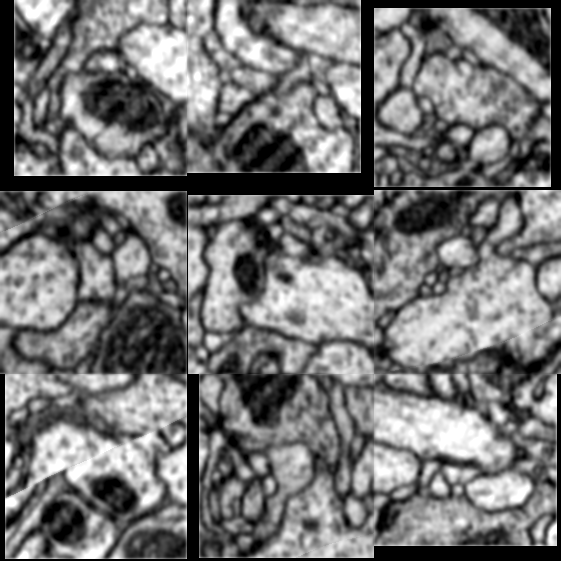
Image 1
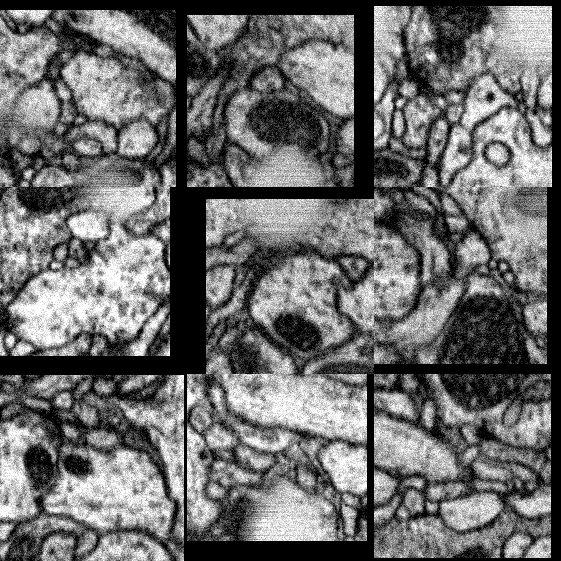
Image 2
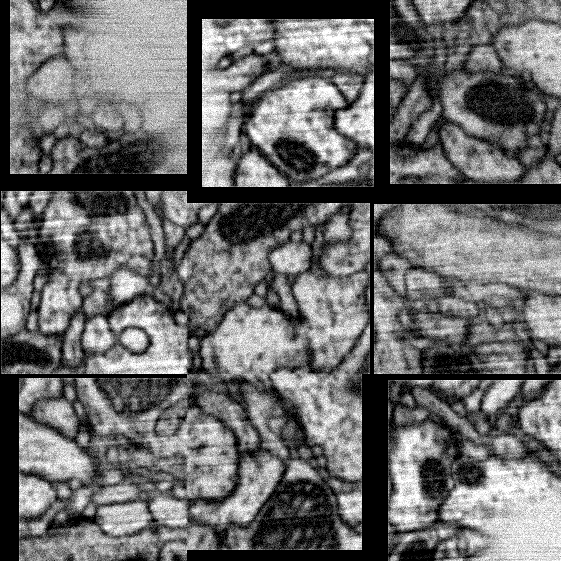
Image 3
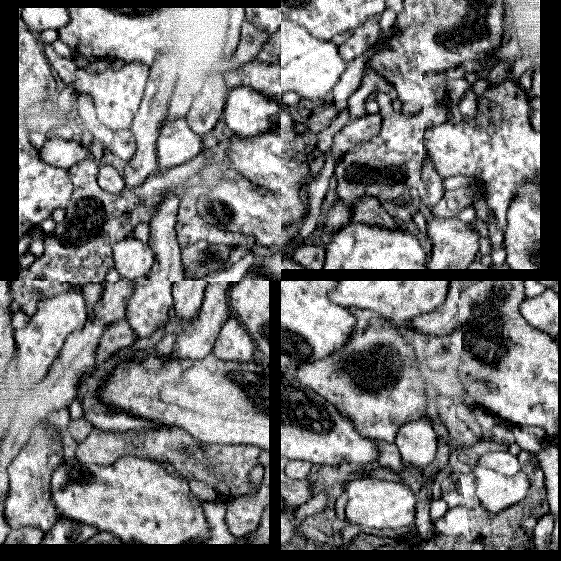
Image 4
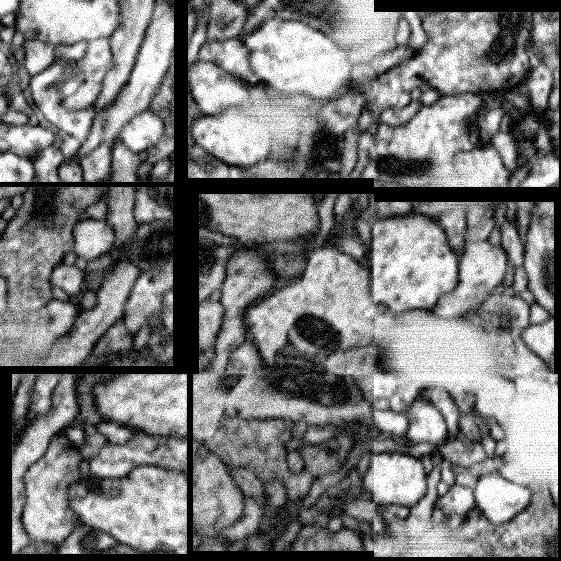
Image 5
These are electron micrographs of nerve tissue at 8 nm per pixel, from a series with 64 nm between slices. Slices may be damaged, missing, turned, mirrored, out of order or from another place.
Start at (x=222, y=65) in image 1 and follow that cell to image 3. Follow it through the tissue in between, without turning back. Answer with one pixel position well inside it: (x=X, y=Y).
(x=421, y=285)

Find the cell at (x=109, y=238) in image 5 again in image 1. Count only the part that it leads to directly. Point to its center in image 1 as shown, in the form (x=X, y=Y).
(x=460, y=253)

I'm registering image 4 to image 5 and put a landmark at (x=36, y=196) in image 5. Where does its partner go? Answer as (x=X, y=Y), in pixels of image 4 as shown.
(x=78, y=212)

